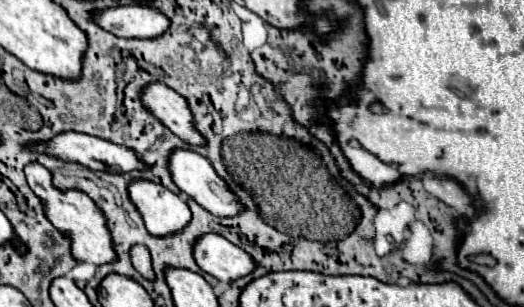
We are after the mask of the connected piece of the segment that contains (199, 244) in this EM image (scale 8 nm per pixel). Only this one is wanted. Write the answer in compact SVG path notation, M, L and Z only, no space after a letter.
M214 233L204 235L196 241L194 259L202 271L210 273L224 285L252 273L256 267L254 259L250 259L246 251Z

